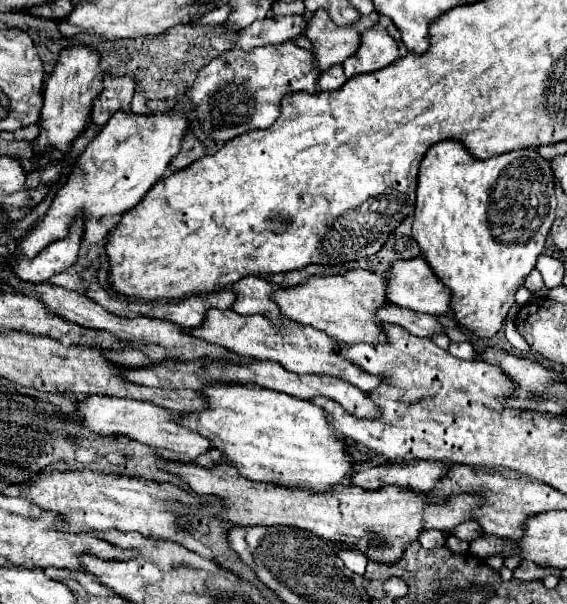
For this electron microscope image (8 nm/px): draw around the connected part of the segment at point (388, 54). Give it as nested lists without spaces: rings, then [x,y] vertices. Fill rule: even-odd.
[[[368,29],[362,33],[360,37],[360,47],[358,51],[348,57],[342,67],[346,77],[354,77],[354,75],[362,75],[362,73],[372,73],[378,69],[388,67],[392,61],[396,61],[400,57],[398,45],[396,41],[382,29]]]

